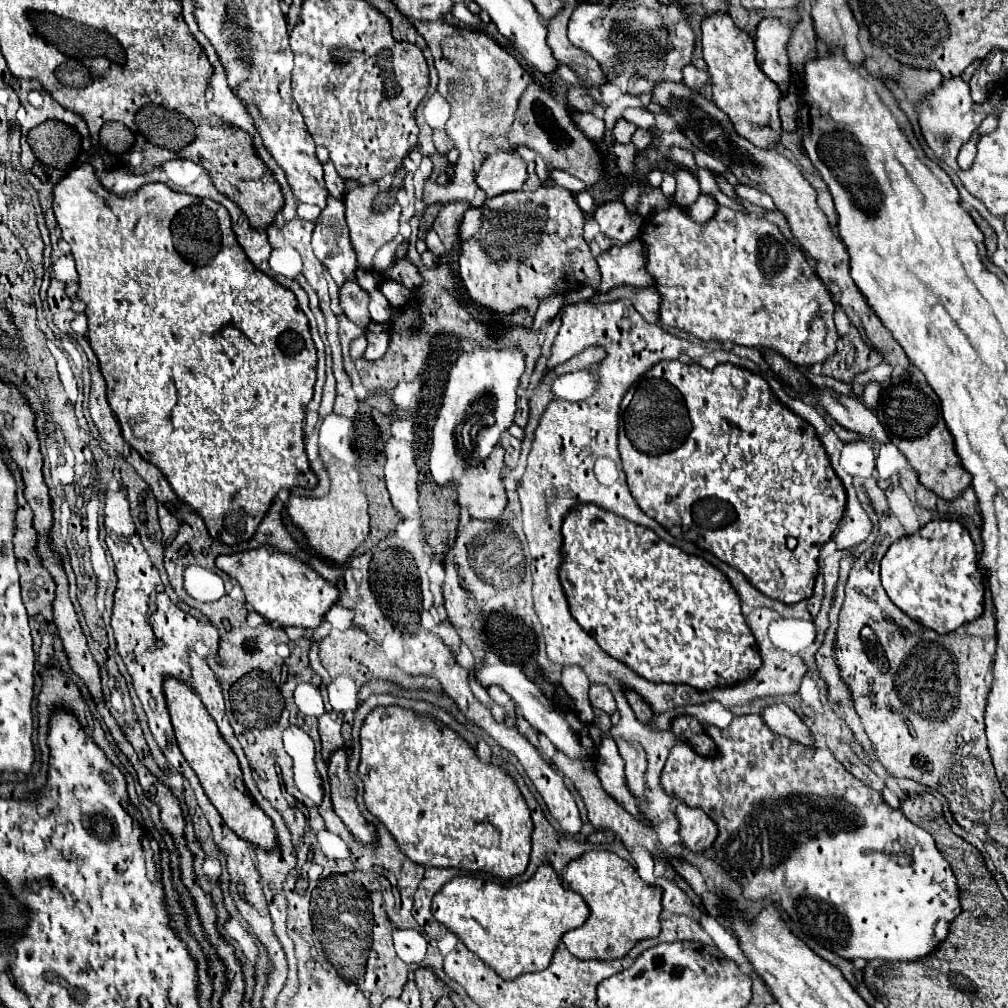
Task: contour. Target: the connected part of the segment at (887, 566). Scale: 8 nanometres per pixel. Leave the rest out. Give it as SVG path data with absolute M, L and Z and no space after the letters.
M932 520L916 534L900 538L882 558L882 584L890 600L912 620L938 634L976 620L984 610L986 570L978 566L968 530L952 520Z

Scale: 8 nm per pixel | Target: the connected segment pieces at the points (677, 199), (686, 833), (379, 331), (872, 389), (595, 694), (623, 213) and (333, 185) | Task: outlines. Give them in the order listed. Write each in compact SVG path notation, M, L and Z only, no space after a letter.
M677 168L675 179L676 193L673 196L675 204L684 208L692 205L700 195L697 176L684 168Z
M678 804L676 814L680 818L680 836L688 850L702 852L712 846L718 836L716 822L700 808L690 808L686 804Z
M370 322L366 328L366 338L368 338L368 348L364 352L366 360L378 360L386 350L388 350L388 330L390 324L380 324L380 322Z
M872 382L872 384L868 384L868 386L864 388L862 402L864 402L870 410L874 410L874 404L878 404L878 396L880 396L880 384Z
M590 684L590 702L594 708L604 710L606 714L612 714L616 710L616 700L612 692L602 684Z
M606 202L602 204L596 214L596 222L600 224L600 232L606 234L608 238L614 238L618 242L630 242L640 234L642 228L642 218L628 210L624 202Z
M328 162L324 166L324 180L326 180L326 186L330 190L330 194L336 198L336 200L344 200L344 180L338 176L336 168L332 162Z

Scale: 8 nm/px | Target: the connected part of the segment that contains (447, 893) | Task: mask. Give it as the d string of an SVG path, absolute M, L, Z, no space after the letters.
M542 864L530 880L520 884L502 884L482 876L452 878L434 896L432 914L474 954L482 956L498 976L512 980L520 974L548 968L562 936L582 926L590 910L580 894L562 886L550 864Z

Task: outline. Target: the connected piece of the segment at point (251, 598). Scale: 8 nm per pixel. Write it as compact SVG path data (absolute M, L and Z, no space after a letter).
M260 546L246 552L218 556L216 566L240 582L246 600L260 616L268 622L278 622L282 628L318 628L324 614L330 610L330 604L338 602L338 588L334 584L324 580L294 554L280 552L274 546Z

